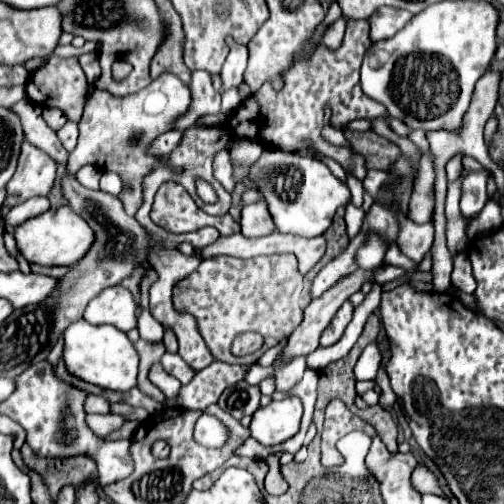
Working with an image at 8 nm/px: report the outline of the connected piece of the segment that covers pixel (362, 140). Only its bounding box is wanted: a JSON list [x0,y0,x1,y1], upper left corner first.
[345,130,401,171]

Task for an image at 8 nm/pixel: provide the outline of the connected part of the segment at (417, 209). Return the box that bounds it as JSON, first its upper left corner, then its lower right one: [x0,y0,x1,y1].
[409,153,435,223]

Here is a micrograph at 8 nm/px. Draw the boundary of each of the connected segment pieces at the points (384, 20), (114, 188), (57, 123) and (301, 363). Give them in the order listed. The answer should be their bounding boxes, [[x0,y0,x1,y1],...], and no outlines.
[[369,7,413,41],[100,171,122,196],[43,107,67,131],[275,357,305,393]]

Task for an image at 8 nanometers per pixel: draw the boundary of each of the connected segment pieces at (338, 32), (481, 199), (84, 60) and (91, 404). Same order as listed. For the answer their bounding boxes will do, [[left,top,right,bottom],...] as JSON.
[[323,17,345,49],[461,171,489,219],[79,53,101,85],[85,395,111,415]]

